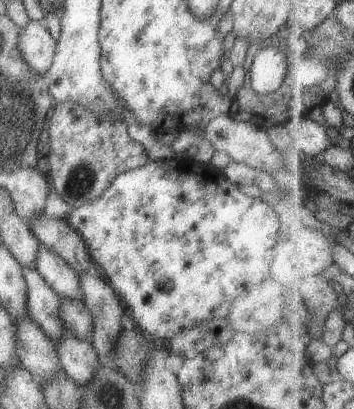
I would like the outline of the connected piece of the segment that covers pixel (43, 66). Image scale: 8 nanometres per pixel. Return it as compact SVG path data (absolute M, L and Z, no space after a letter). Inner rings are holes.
M33 19L22 28L18 37L18 48L34 73L46 77L54 62L57 42L49 30L39 24L39 19Z

